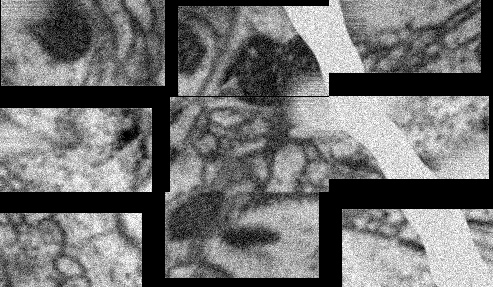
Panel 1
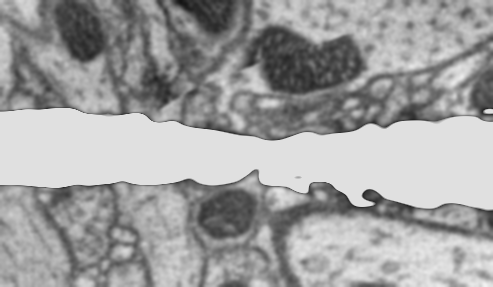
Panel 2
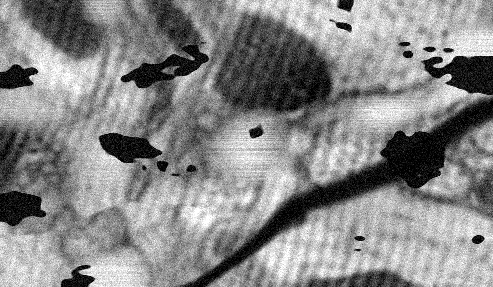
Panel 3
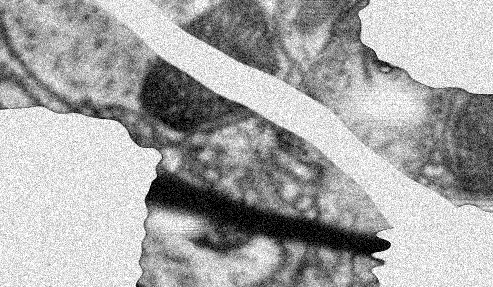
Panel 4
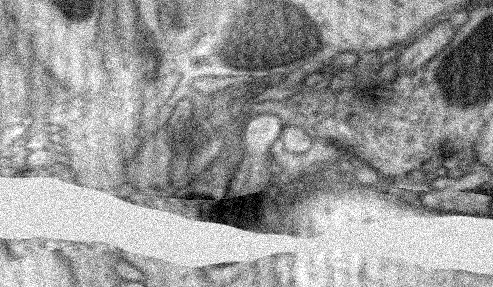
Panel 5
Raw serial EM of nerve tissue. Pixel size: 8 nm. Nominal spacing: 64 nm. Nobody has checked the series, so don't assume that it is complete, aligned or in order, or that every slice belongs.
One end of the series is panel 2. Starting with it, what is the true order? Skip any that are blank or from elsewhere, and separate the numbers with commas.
2, 5, 1, 3, 4

